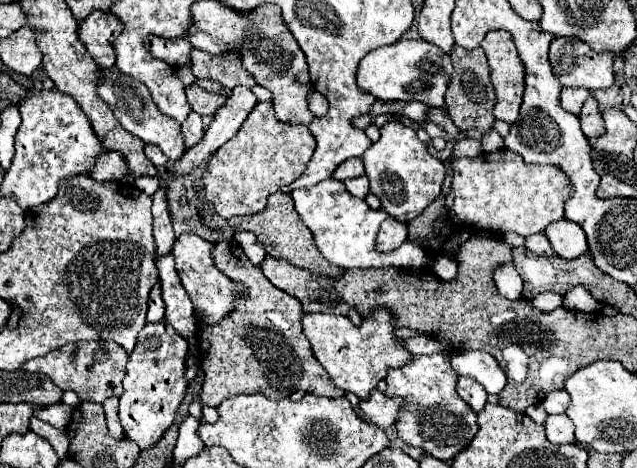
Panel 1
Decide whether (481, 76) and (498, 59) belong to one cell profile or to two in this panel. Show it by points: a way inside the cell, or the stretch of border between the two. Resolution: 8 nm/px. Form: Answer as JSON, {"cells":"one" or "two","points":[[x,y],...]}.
{"cells":"two","points":[[481,47],[489,60],[491,81],[495,88],[497,102],[493,109],[493,115],[496,120]]}

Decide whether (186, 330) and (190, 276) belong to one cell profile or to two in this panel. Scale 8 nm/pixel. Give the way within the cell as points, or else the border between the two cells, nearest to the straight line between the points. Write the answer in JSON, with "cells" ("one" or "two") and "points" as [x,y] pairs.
{"cells":"two","points":[[171,252],[181,283],[193,302],[194,316],[199,325]]}

